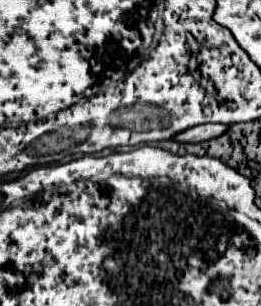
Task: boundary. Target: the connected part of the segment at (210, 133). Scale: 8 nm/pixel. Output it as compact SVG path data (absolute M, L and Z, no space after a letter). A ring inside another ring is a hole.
M208 123L208 125L196 125L190 127L178 135L174 135L172 139L178 143L200 143L206 139L214 139L218 137L222 131L226 131L226 125L218 125L218 123Z

